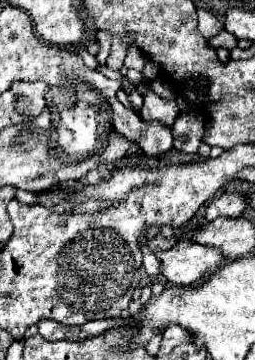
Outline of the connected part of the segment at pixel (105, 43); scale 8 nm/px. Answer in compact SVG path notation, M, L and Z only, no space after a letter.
M98 32L98 34L96 34L96 40L98 40L98 44L100 44L100 52L98 52L96 60L98 60L100 64L104 64L106 58L108 58L108 54L110 54L110 48L112 48L112 36L110 36L108 32Z

